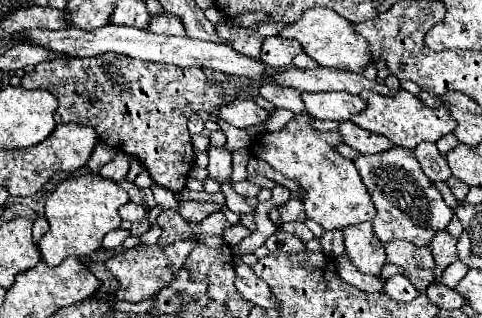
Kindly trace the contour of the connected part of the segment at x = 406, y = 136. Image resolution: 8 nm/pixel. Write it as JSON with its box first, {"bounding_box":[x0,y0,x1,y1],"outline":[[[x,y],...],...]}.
{"bounding_box":[350,91,456,149],"outline":[[[400,91],[396,97],[382,97],[382,95],[374,95],[374,93],[362,93],[362,97],[366,99],[368,107],[366,107],[366,111],[362,111],[362,115],[354,115],[354,119],[350,119],[350,121],[366,131],[384,135],[392,143],[406,147],[406,149],[414,149],[422,141],[436,143],[442,135],[452,133],[456,127],[454,119],[450,117],[450,113],[444,107],[430,109],[408,91]]]}

